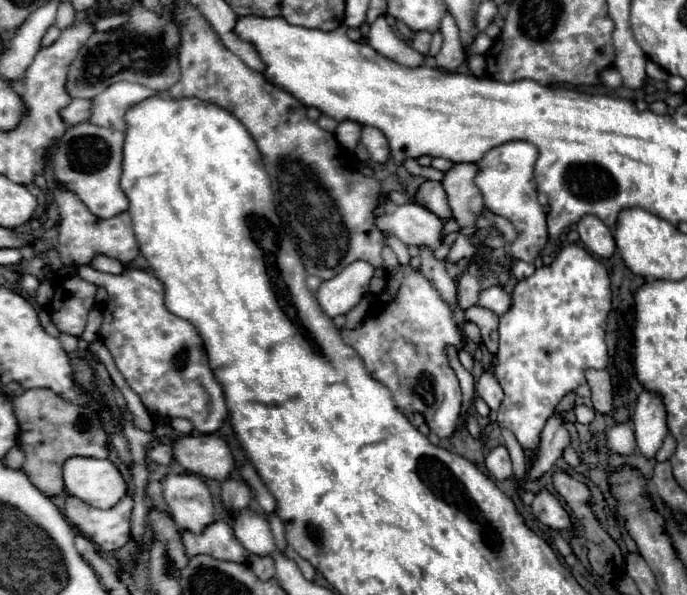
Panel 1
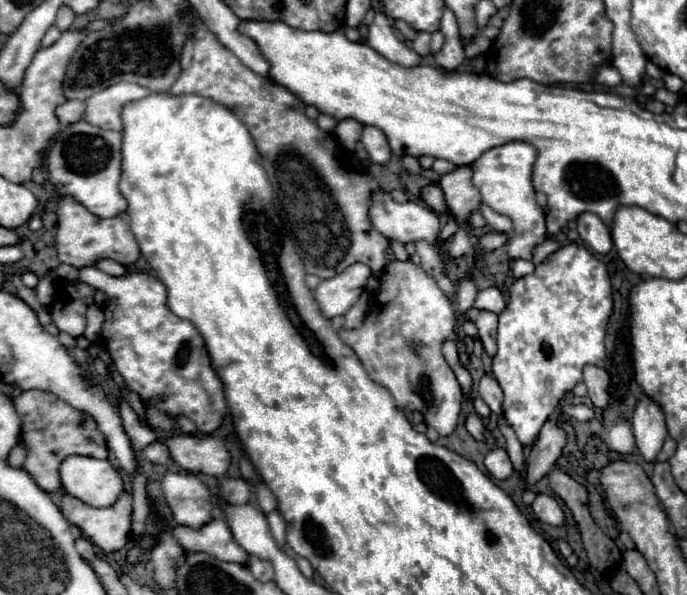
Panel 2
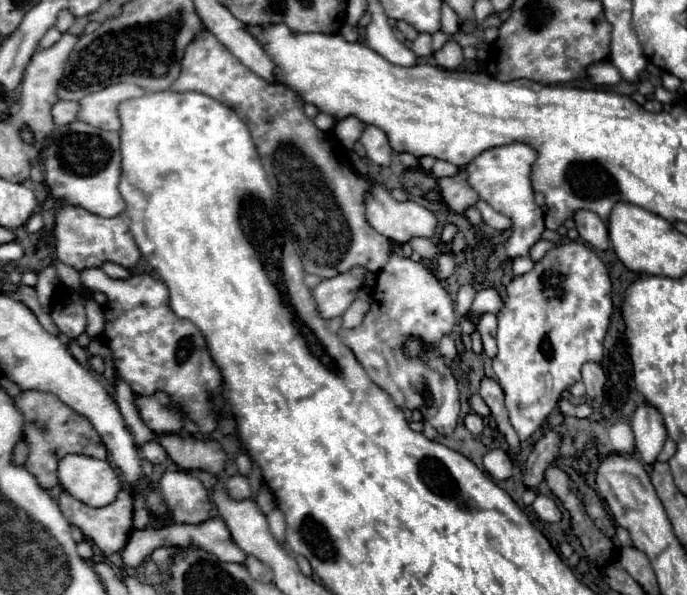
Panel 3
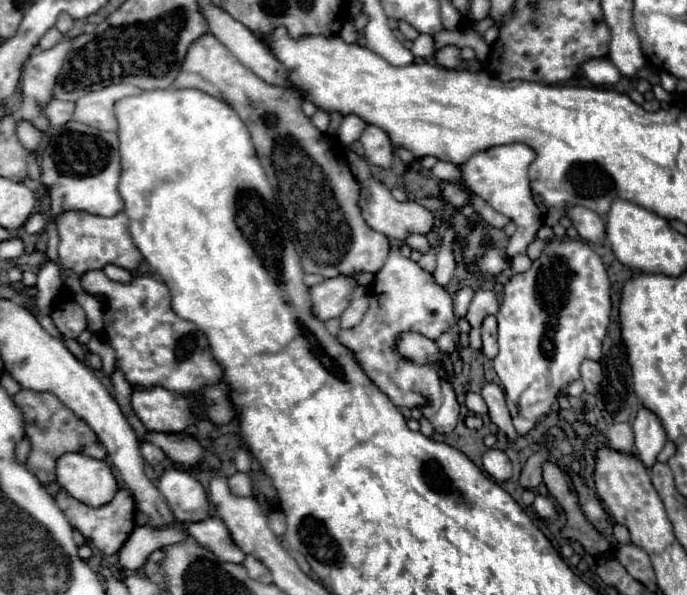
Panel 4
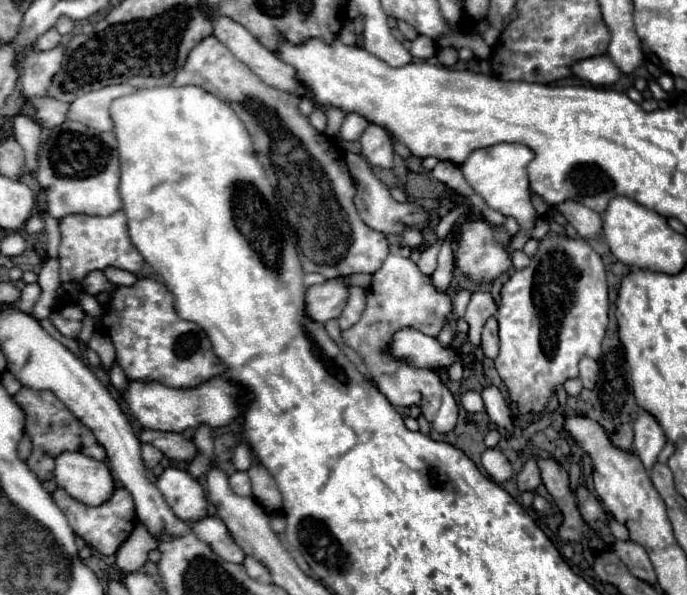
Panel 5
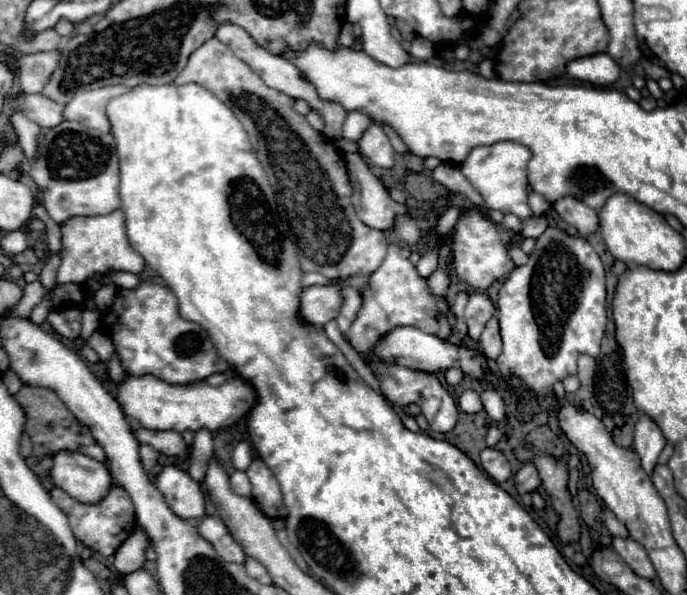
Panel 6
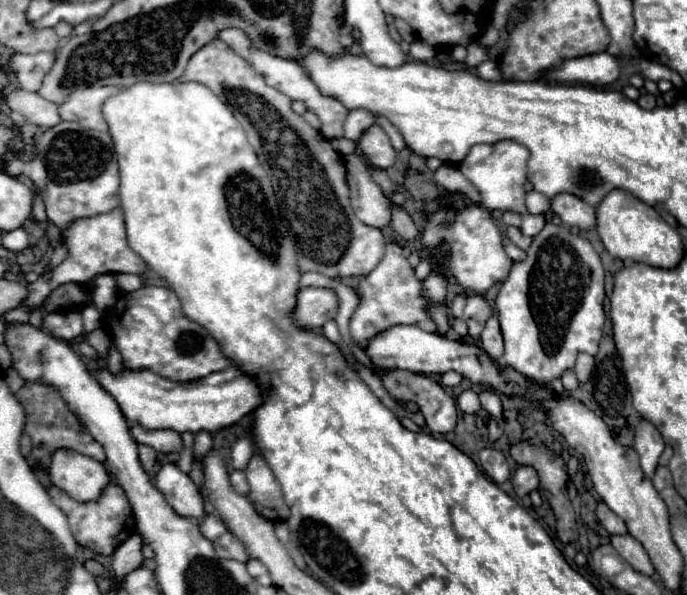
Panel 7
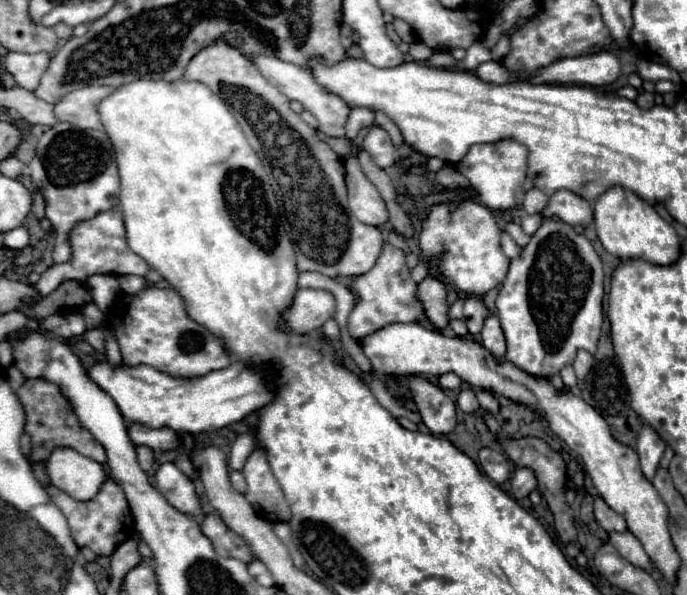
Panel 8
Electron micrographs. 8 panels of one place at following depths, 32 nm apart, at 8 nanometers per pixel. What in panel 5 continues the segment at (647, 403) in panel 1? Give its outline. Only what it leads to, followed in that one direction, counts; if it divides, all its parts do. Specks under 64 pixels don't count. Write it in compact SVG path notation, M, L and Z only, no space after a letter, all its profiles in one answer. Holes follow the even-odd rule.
M642 412L634 422L634 450L640 456L646 470L652 470L664 444L666 436L662 428L656 424L656 420L650 414Z

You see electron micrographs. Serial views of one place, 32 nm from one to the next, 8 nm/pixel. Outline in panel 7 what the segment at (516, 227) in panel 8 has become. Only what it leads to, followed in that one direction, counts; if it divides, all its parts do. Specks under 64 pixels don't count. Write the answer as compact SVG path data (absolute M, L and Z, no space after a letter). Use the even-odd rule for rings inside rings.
M510 226L507 228L506 234L514 244L524 251L528 250L532 243L532 238L525 236L519 228Z

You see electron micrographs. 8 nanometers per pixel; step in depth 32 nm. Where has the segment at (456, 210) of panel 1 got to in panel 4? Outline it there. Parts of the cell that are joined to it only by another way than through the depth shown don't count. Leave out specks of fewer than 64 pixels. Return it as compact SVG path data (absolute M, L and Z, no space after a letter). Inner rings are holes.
M442 182L442 194L454 208L460 208L460 206L470 202L470 194L466 194L464 190L460 190L458 186L448 184L448 182Z

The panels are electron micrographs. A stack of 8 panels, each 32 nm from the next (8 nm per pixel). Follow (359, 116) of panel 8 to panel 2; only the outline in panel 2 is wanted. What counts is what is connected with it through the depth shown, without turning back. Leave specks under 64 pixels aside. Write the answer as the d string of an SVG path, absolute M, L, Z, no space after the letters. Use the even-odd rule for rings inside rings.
M346 118L346 120L340 120L334 134L338 138L338 142L346 148L346 150L354 150L354 144L360 140L360 132L362 132L364 124L360 124L358 120L354 118Z

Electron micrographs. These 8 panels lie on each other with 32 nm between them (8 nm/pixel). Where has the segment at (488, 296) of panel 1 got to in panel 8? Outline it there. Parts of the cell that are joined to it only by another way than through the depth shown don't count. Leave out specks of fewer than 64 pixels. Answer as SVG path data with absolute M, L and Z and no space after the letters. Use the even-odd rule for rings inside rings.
M474 296L466 298L466 302L464 302L464 322L466 322L470 334L480 332L486 316L488 316L488 310L486 310L486 306L480 298L474 298Z

